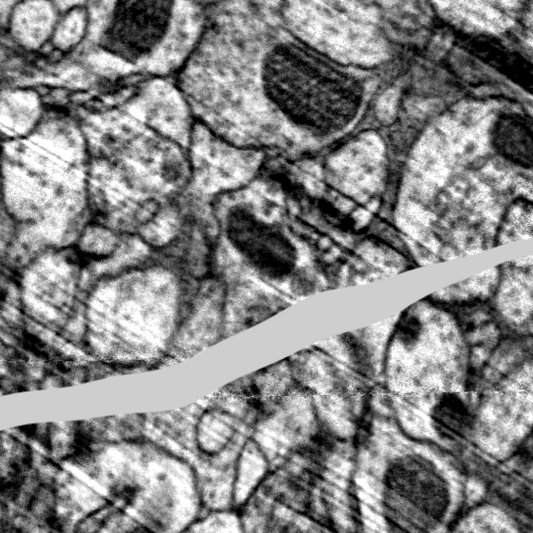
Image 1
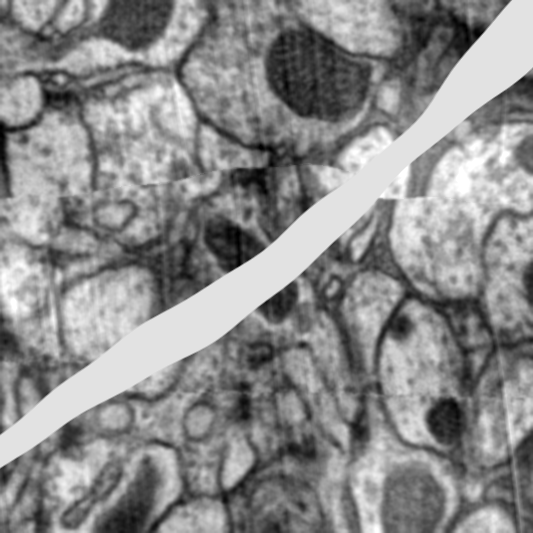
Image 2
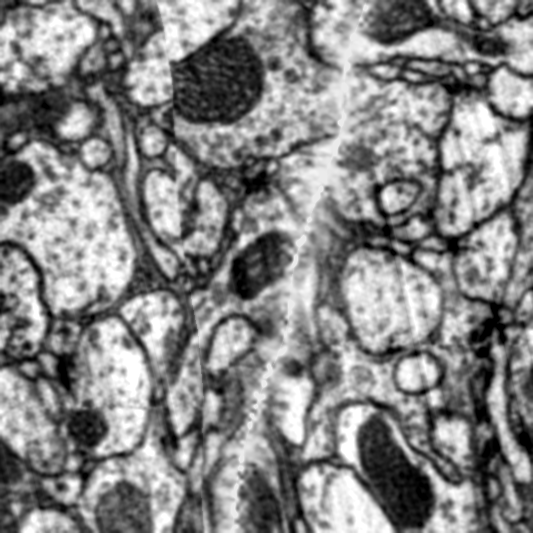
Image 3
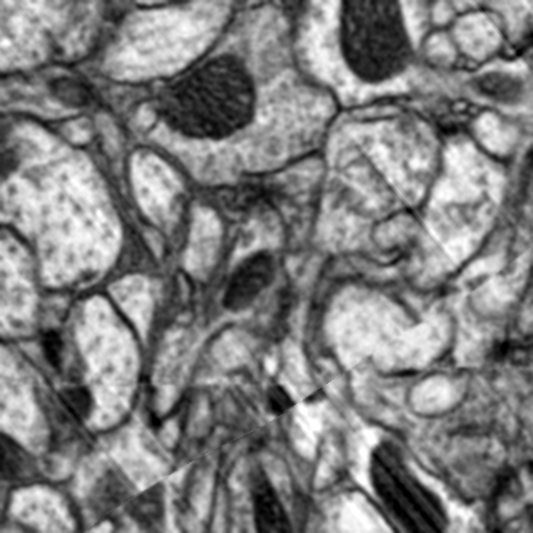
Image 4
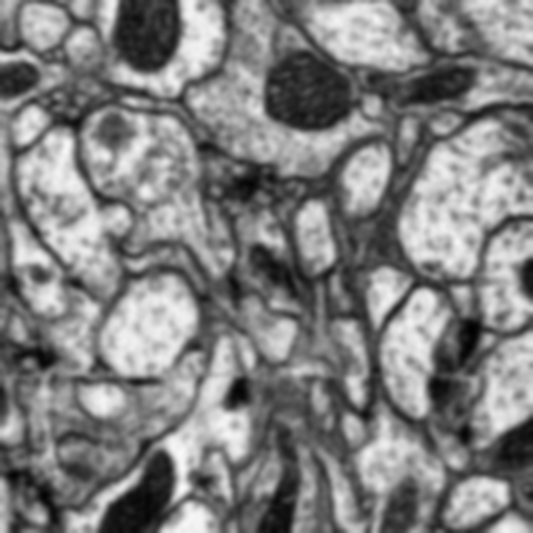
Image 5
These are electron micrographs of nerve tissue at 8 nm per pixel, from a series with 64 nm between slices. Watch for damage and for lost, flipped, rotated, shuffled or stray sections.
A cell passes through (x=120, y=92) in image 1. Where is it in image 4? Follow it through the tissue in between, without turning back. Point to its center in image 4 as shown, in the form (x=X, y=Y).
(x=365, y=113)

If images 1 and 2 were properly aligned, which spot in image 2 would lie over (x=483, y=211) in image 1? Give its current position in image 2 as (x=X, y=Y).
(x=471, y=222)

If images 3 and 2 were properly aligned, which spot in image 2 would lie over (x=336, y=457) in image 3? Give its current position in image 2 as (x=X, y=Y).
(x=186, y=497)

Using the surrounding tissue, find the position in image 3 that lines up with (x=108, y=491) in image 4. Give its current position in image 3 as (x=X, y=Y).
(x=121, y=513)

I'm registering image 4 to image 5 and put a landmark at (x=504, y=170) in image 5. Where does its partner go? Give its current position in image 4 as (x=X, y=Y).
(x=15, y=179)

